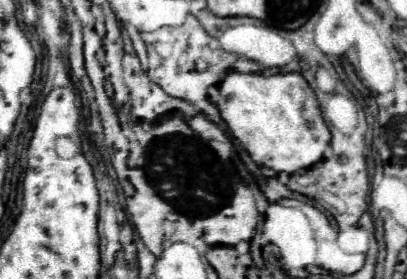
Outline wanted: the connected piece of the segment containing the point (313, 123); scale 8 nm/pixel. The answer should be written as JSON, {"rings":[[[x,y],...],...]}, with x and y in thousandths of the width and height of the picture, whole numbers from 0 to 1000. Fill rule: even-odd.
{"rings":[[[560,258],[560,272],[541,294],[541,358],[536,394],[545,430],[560,444],[570,487],[600,523],[600,538],[614,552],[614,566],[654,602],[668,602],[678,616],[722,624],[737,609],[762,602],[776,588],[796,538],[811,516],[811,466],[796,444],[786,416],[786,387],[776,366],[776,344],[742,265],[708,258],[708,265],[595,265],[595,258]]]}

